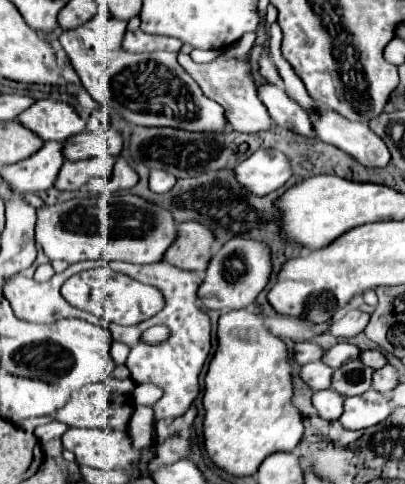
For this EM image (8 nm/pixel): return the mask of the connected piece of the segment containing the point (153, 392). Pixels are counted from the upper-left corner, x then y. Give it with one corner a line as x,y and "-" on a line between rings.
141,384
136,386
132,397
136,405
152,406
162,397
162,394
162,390
153,384

